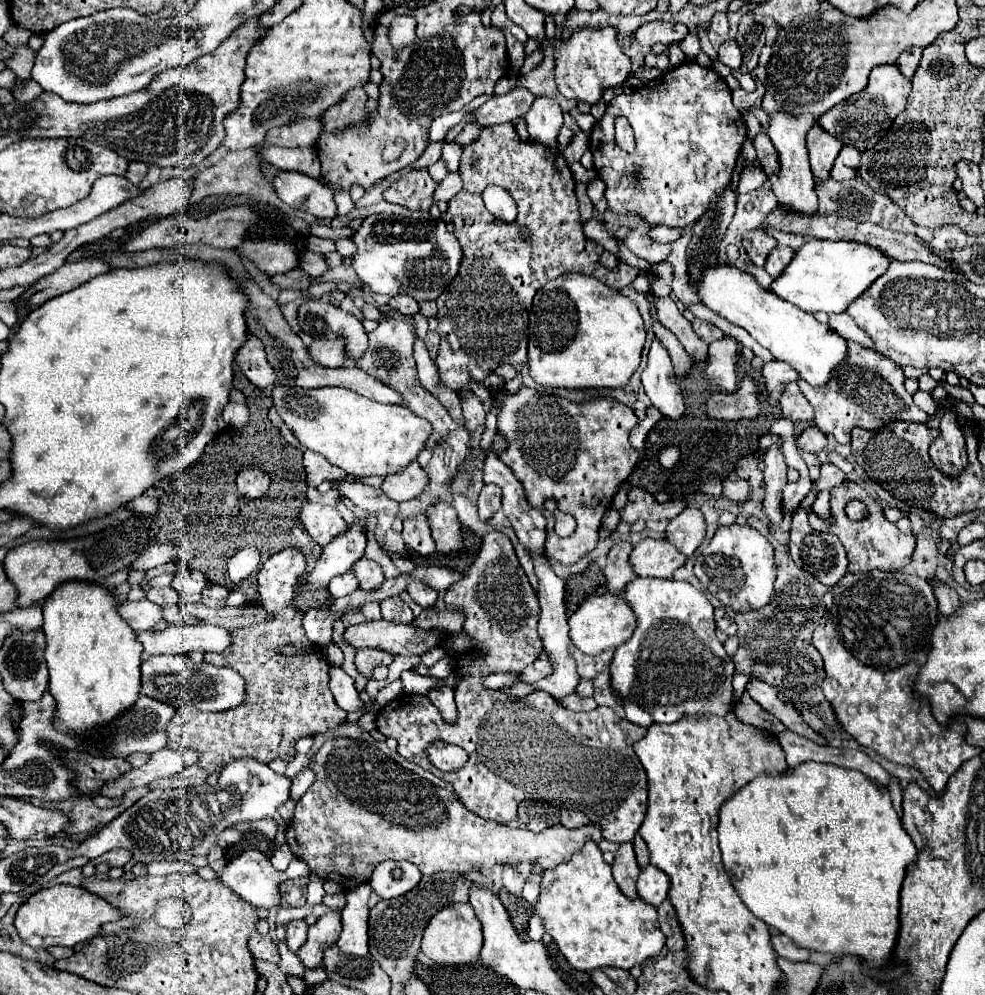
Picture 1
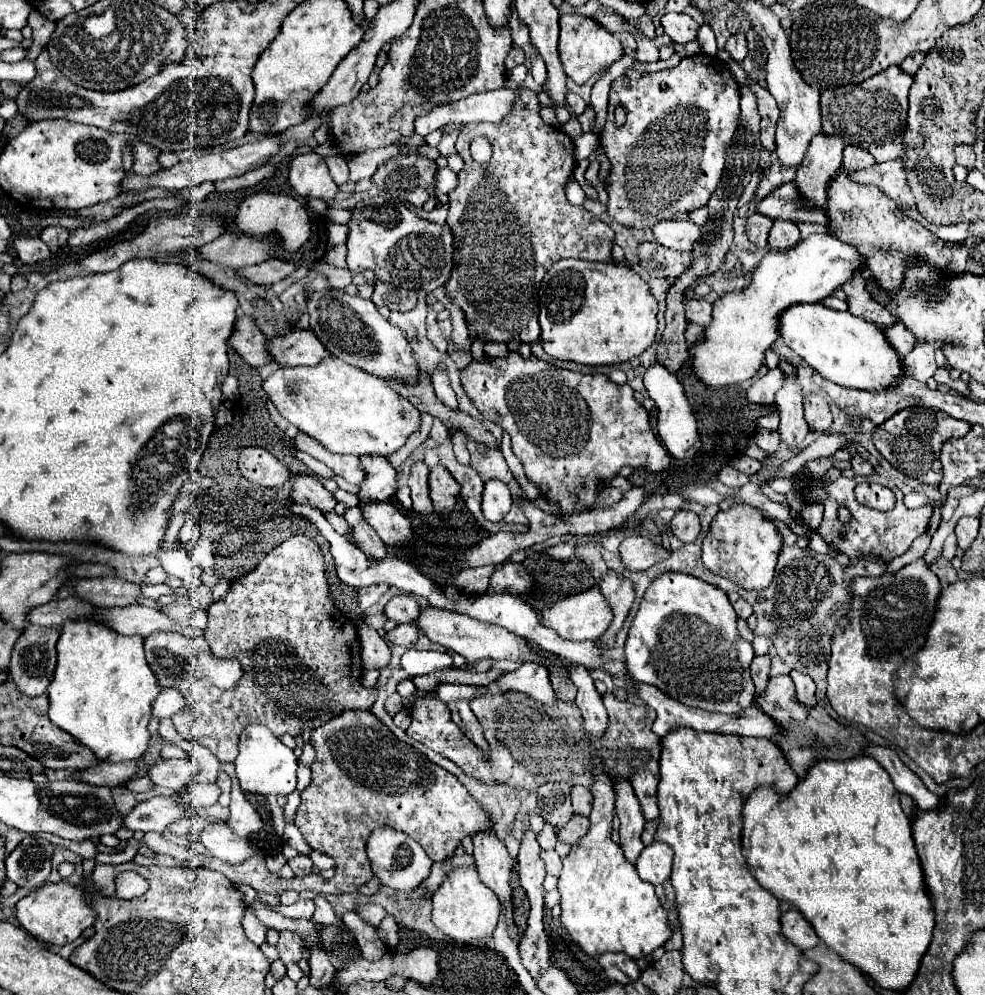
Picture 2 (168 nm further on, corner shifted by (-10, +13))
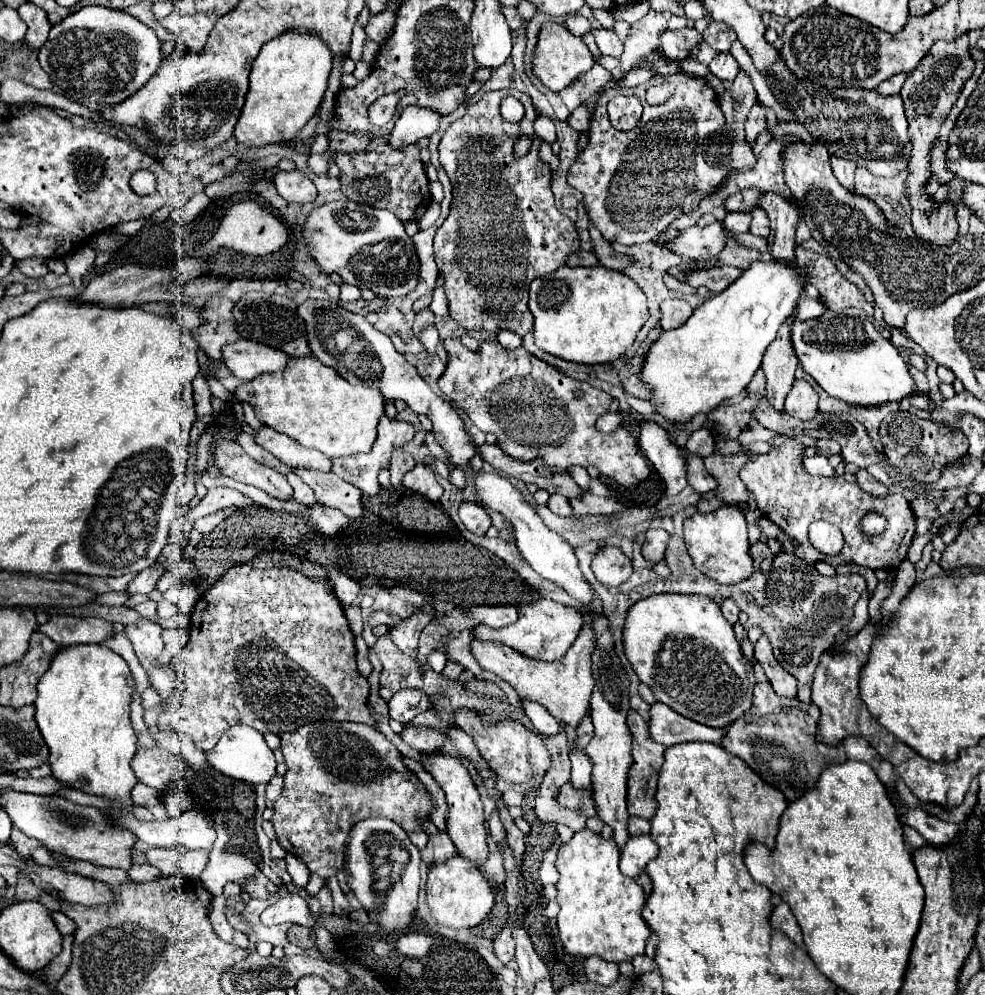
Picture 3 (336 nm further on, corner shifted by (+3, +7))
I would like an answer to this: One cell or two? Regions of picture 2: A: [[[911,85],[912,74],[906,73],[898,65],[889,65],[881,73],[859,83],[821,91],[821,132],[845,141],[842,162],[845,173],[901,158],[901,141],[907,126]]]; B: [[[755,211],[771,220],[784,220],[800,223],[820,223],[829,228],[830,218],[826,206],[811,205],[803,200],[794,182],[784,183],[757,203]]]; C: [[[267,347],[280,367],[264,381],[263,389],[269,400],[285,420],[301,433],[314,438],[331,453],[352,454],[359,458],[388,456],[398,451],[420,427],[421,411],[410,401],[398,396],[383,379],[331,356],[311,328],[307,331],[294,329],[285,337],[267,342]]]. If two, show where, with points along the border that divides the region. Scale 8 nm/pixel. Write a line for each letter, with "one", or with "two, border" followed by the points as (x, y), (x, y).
A: two, border (845, 144), (861, 145), (876, 162)
B: one
C: two, border (331, 356), (313, 365), (280, 367)

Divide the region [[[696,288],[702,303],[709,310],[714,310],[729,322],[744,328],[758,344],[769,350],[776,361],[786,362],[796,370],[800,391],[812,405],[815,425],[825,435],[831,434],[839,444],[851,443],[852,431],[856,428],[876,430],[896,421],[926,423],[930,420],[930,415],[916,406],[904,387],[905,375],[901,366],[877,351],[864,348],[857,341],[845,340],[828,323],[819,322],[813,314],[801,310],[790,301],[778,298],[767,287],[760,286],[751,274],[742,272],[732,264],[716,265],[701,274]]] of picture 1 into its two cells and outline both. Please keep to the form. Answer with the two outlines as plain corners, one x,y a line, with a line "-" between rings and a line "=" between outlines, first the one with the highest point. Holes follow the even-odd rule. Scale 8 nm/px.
732,264
709,267
701,274
696,288
702,303
709,310
744,328
758,344
769,350
776,361
792,366
799,378
811,386
827,384
832,371
847,360
847,340
828,323
819,322
813,314
778,298
767,287
756,283
751,274
742,272
=
847,341
848,357
832,371
824,386
811,386
804,379
797,381
806,401
812,405
814,423
831,434
839,444
851,443
852,431
856,428
876,430
896,421
928,422
930,415
922,411
912,400
905,386
902,367
892,360
861,346
857,341

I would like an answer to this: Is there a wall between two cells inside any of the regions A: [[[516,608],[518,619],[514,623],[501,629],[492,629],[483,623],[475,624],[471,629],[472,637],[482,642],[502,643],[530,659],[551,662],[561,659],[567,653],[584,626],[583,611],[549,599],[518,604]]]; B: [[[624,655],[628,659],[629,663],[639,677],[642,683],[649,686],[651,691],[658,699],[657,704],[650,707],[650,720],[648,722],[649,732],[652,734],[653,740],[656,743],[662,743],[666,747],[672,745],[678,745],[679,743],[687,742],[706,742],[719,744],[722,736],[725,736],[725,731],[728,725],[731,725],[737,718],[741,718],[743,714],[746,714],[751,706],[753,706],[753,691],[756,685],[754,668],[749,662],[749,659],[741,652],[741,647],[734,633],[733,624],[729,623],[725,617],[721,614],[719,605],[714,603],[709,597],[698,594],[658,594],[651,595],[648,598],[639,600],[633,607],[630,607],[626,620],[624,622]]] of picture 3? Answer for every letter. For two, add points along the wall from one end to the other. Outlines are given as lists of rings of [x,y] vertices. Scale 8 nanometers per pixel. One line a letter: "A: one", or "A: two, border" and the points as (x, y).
A: one
B: two, border (658, 702), (670, 706), (678, 714), (691, 718), (701, 725), (723, 730)

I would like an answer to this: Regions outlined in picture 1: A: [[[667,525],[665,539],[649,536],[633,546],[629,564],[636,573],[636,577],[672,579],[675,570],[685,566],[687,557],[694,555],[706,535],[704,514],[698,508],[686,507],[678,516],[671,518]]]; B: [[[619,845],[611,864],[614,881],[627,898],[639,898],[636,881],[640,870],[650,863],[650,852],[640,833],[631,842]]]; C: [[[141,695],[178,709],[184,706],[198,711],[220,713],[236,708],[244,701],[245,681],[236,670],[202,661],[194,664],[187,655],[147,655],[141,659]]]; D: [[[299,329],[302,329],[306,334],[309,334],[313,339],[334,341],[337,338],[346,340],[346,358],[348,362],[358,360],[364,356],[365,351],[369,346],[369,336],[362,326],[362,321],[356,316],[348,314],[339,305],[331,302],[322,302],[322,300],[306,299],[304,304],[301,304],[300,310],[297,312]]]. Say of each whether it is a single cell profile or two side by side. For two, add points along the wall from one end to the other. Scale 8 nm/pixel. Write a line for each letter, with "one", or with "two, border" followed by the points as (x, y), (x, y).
A: two, border (665, 539), (676, 549), (687, 556)
B: two, border (632, 841), (634, 856), (641, 868)
C: one
D: one

